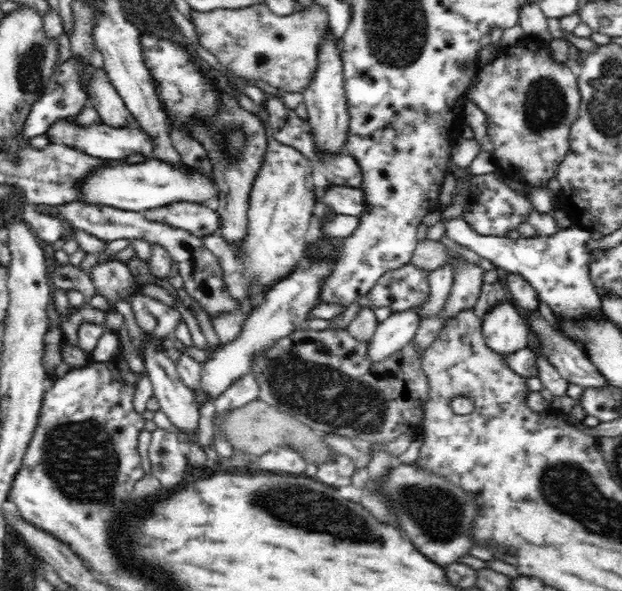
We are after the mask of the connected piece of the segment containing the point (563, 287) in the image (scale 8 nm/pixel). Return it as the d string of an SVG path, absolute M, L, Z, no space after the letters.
M441 216L439 221L445 226L445 235L449 241L463 245L483 259L489 259L500 272L517 273L525 278L559 321L565 319L569 322L584 322L585 319L605 319L601 297L595 293L589 276L591 254L587 241L592 239L590 231L572 225L549 237L513 240L508 237L481 235L464 218L446 219Z

